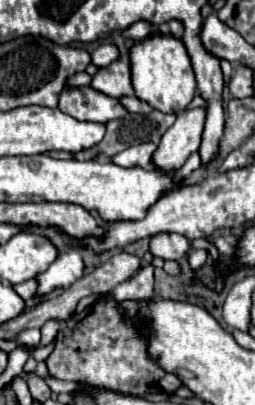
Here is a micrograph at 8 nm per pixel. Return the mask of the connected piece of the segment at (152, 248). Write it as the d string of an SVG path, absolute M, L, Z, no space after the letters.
M157 233L149 241L149 253L161 259L183 259L189 249L189 241L179 233Z

